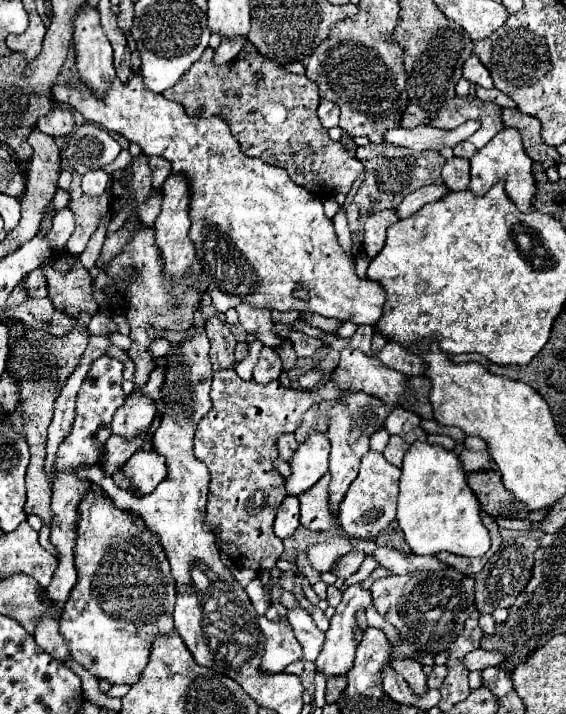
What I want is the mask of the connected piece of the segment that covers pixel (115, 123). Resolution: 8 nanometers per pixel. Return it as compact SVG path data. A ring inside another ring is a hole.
M132 74L128 82L120 82L118 78L114 78L104 96L92 92L82 80L72 80L68 84L56 82L50 88L50 100L72 106L88 122L100 124L100 128L116 132L128 142L136 142L148 156L162 156L170 160L174 172L188 176L192 188L190 238L196 246L196 254L206 276L212 302L220 312L236 308L238 304L250 304L258 308L270 306L282 312L316 312L320 316L338 318L344 322L350 320L354 324L378 324L382 316L384 288L380 288L376 282L364 282L356 276L354 260L340 248L334 224L324 214L322 200L316 194L294 184L290 176L278 166L270 166L258 158L242 154L238 140L232 136L224 120L216 116L186 116L180 104L166 100L162 94L148 92L140 74Z

